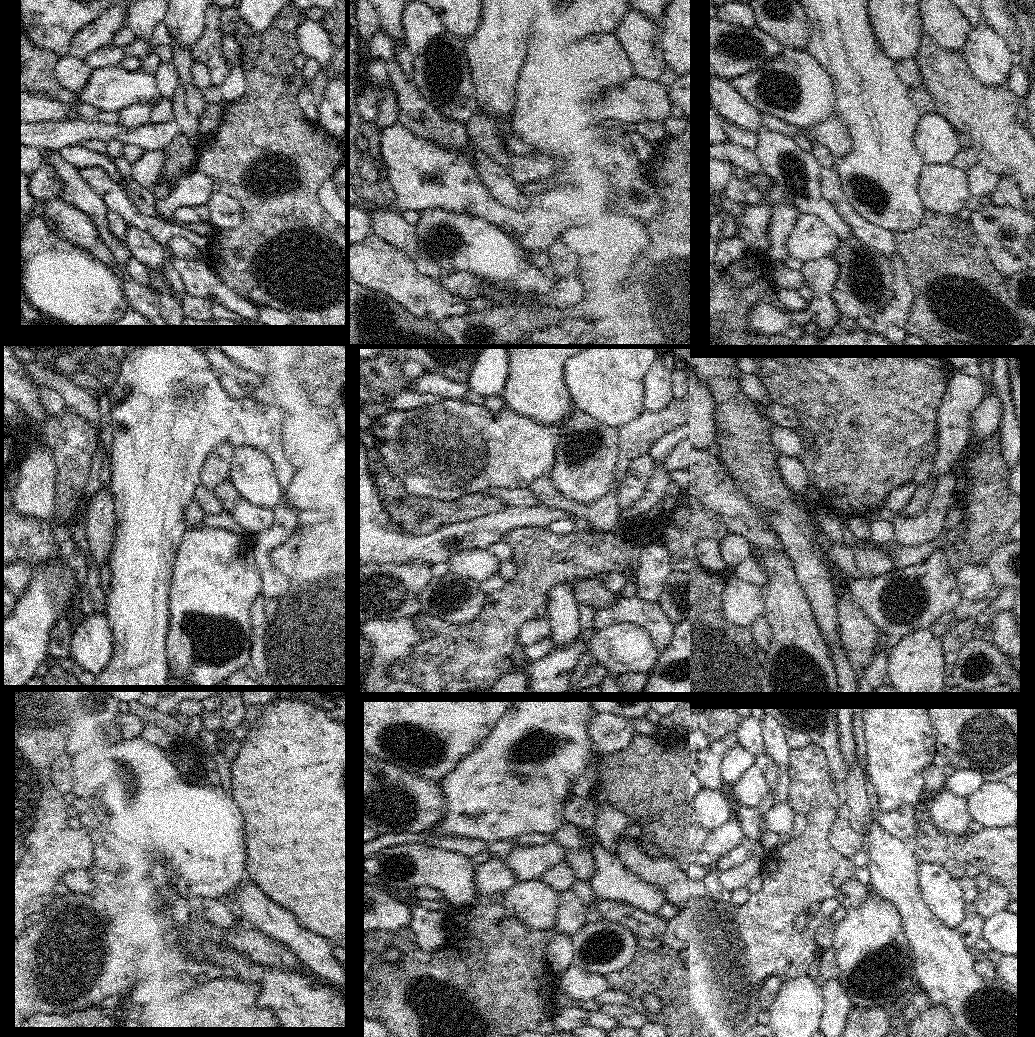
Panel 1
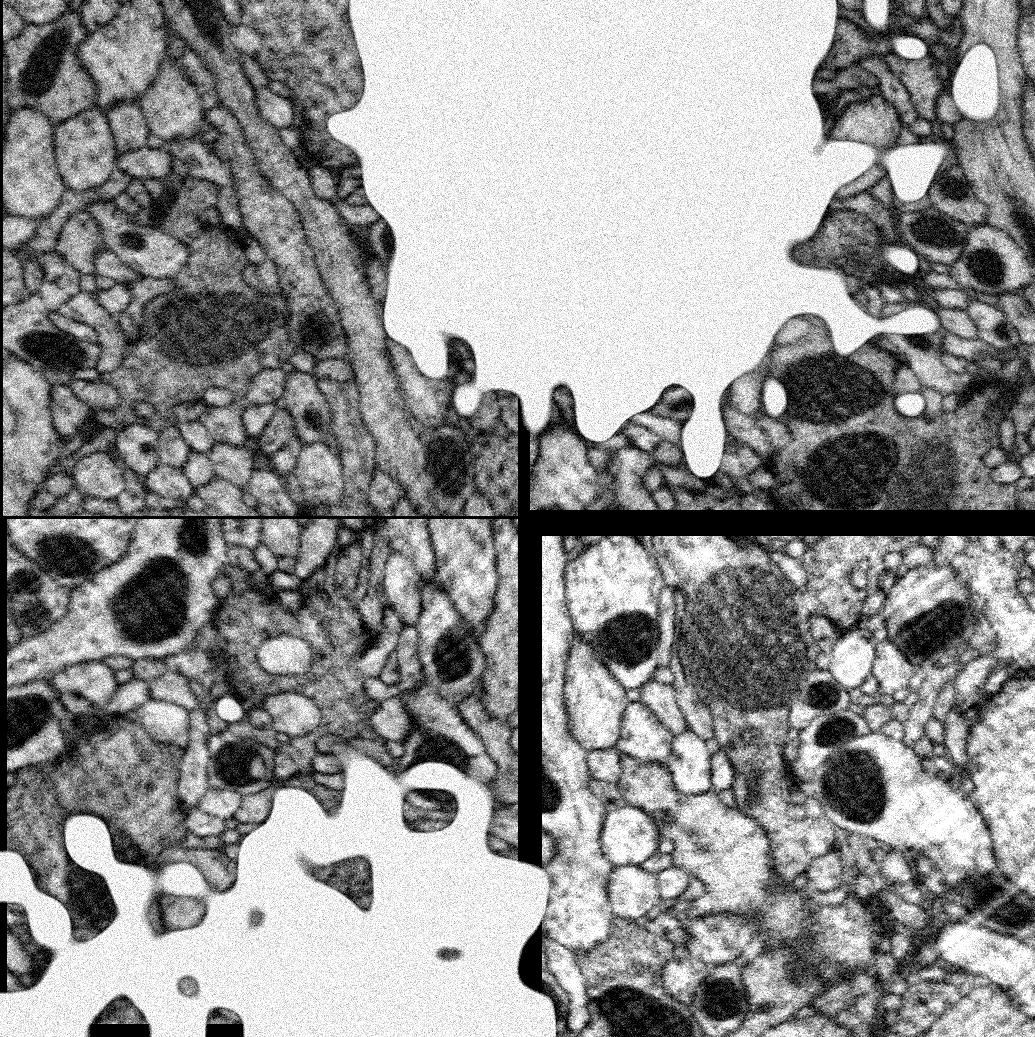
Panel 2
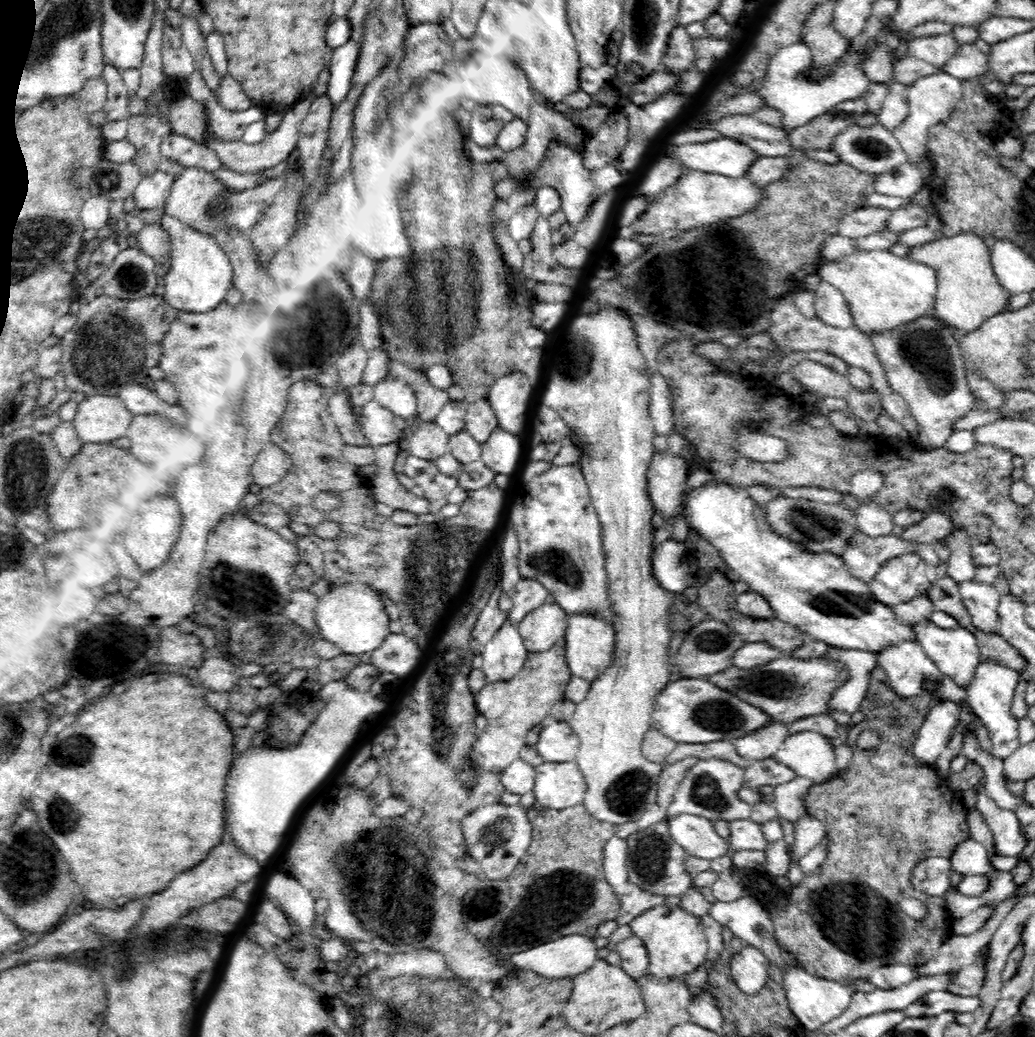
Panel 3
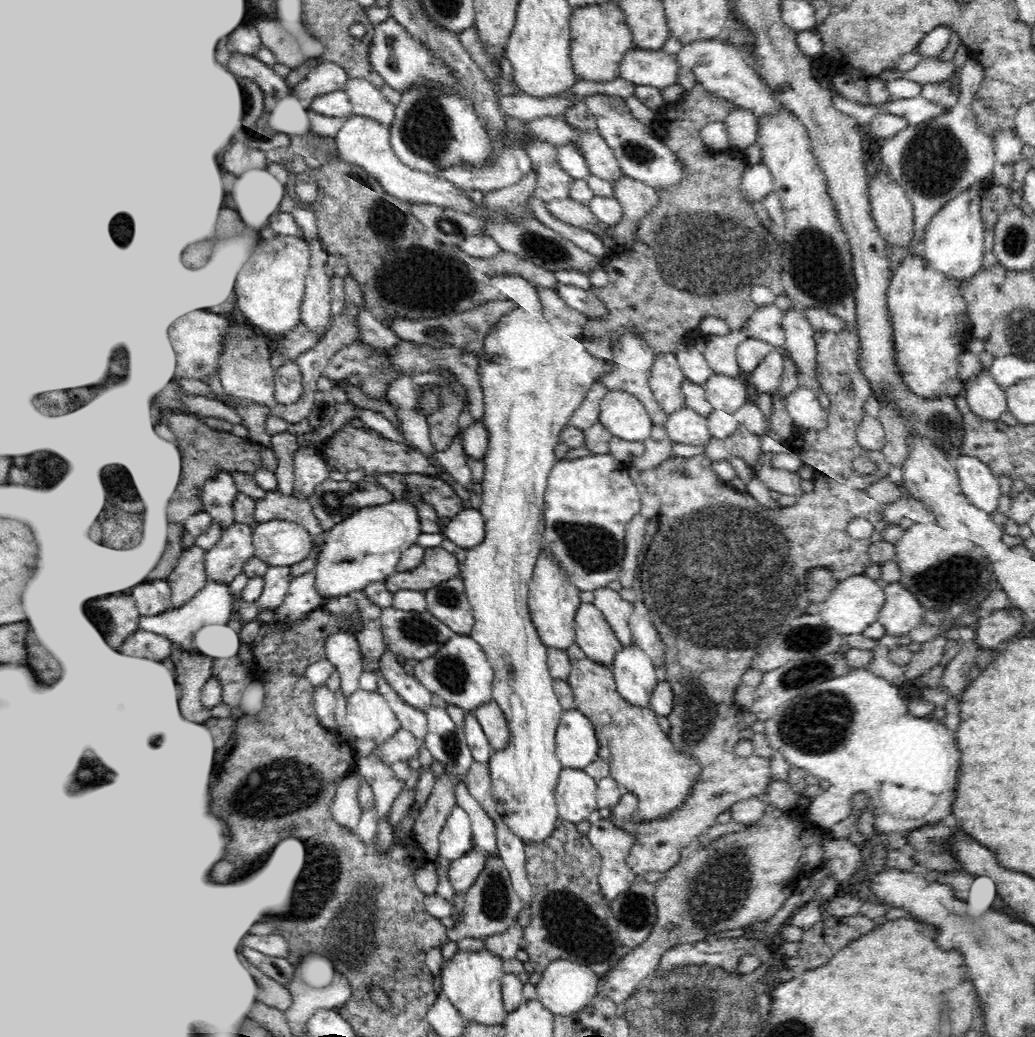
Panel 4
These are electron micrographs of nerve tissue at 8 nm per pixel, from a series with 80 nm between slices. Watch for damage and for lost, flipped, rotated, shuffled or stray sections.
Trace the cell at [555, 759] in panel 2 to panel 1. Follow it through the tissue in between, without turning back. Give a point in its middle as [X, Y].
[169, 404]

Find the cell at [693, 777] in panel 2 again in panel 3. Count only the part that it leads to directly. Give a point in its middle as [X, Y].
[504, 655]

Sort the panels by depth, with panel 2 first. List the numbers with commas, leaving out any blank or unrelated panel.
2, 4, 1, 3

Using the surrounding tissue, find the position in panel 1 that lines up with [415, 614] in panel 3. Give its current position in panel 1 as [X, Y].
[742, 1006]

